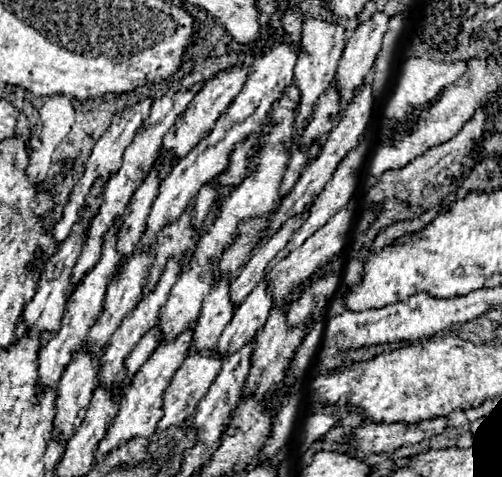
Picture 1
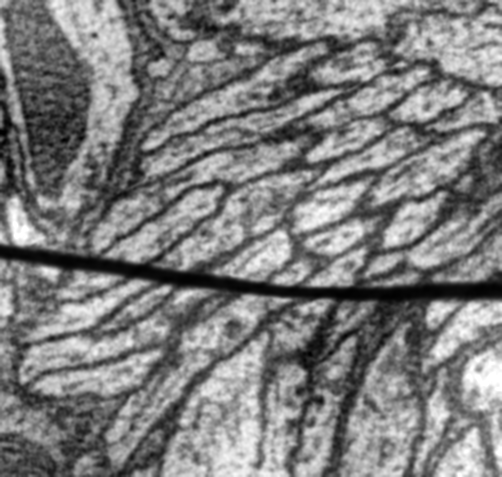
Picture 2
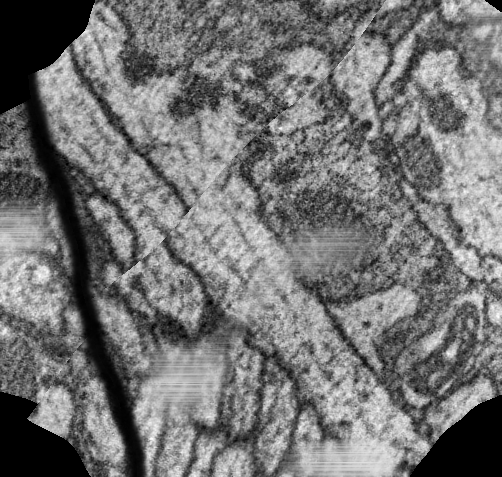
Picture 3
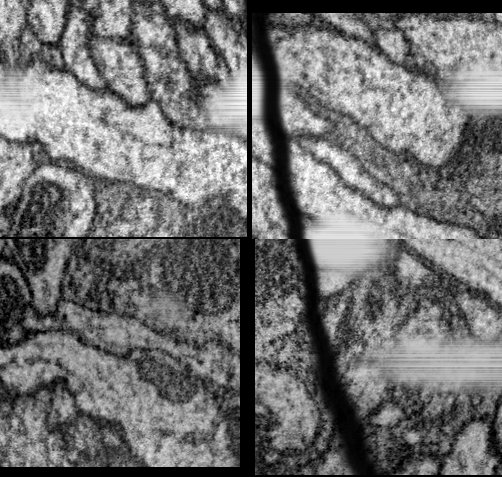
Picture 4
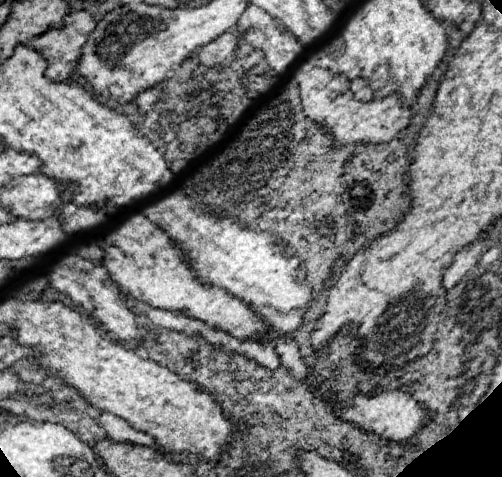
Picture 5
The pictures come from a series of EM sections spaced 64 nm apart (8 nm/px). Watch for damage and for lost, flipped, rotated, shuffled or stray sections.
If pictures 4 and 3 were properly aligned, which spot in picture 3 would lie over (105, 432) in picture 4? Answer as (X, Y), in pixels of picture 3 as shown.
(498, 135)

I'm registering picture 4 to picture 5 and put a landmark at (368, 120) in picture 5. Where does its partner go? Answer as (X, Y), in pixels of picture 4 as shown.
(291, 385)

